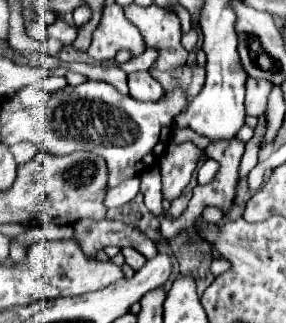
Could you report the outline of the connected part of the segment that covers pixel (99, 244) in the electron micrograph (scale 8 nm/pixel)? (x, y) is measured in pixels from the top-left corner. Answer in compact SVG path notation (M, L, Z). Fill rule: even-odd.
M86 218L78 220L74 224L74 230L82 250L90 256L96 256L96 252L104 246L132 246L138 248L138 252L144 254L148 260L154 258L154 254L158 254L156 244L150 238L146 238L134 226L124 222L114 222L114 220L94 222Z

